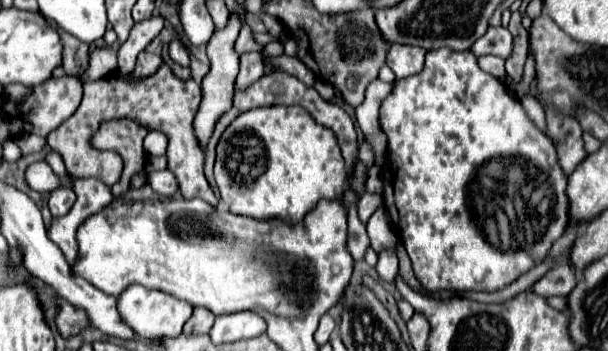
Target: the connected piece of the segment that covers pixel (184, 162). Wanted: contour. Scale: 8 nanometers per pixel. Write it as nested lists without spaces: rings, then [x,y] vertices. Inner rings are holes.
[[[162,64],[154,76],[138,84],[128,84],[124,80],[124,74],[116,76],[112,72],[106,78],[84,84],[84,98],[82,106],[78,108],[78,114],[74,114],[74,118],[68,118],[62,126],[58,126],[58,130],[54,130],[48,136],[48,146],[62,156],[70,176],[98,178],[106,186],[112,186],[120,178],[122,160],[114,152],[96,150],[90,140],[92,134],[98,130],[100,122],[110,118],[134,116],[134,120],[146,126],[148,130],[160,128],[160,132],[168,136],[168,150],[166,150],[168,170],[176,176],[178,192],[182,194],[182,198],[202,198],[210,206],[218,206],[218,198],[204,176],[204,152],[200,148],[200,142],[196,140],[192,126],[200,100],[202,92],[198,84],[194,80],[180,80],[166,64]]]

